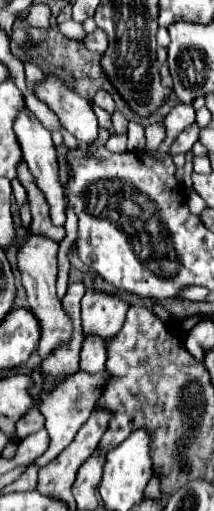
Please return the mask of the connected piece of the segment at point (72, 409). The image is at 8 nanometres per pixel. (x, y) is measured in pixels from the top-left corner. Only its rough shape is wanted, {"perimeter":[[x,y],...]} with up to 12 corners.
{"perimeter":[[39,369],[33,393],[51,437],[33,463],[47,465],[73,441],[93,413],[109,373],[77,371],[43,393]]}

